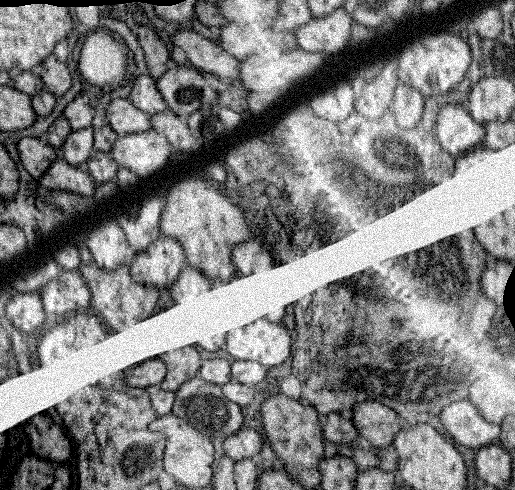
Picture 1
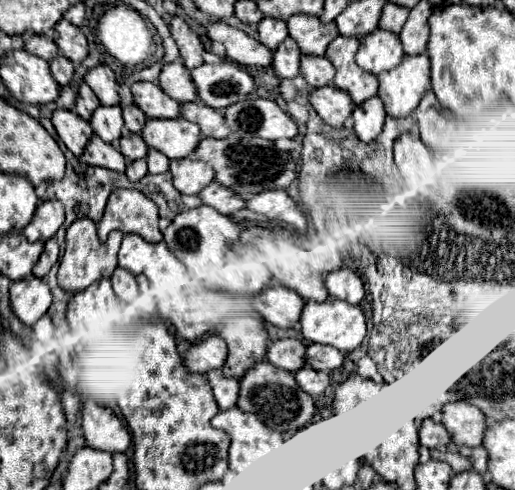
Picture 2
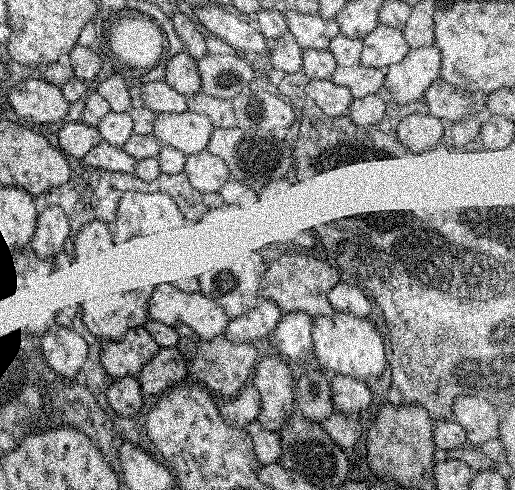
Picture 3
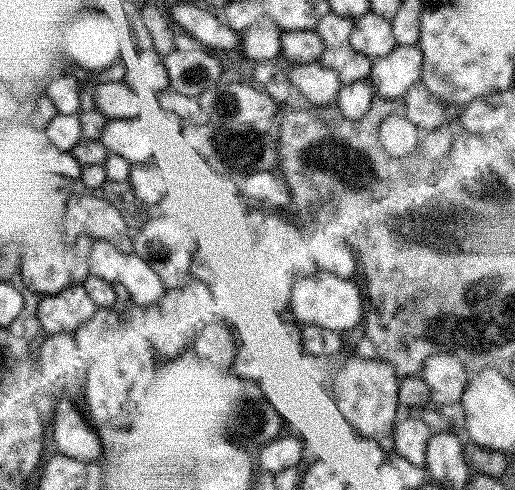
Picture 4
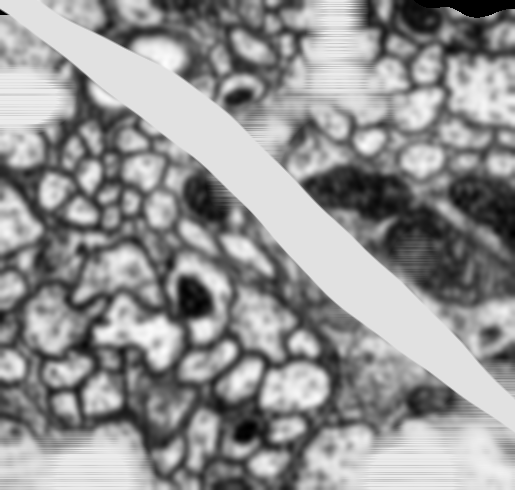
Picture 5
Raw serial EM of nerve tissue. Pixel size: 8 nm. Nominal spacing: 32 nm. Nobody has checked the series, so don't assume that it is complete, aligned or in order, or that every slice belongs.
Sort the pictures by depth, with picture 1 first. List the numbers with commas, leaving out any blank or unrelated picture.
1, 2, 4, 3, 5

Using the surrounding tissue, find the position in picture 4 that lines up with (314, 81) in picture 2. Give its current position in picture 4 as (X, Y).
(299, 58)

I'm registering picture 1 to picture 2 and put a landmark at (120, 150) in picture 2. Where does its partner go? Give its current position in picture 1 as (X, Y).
(86, 171)

